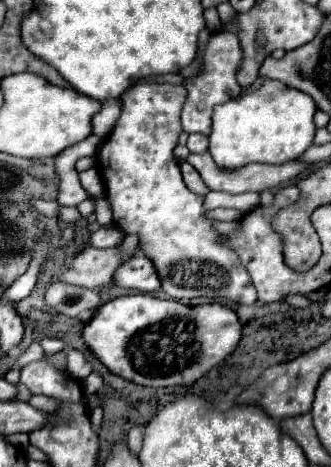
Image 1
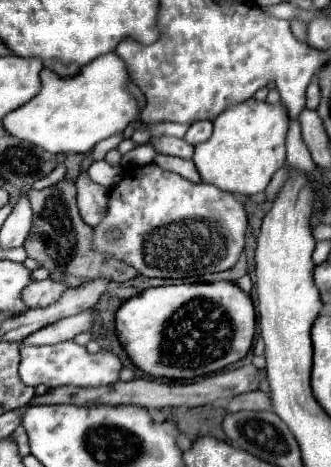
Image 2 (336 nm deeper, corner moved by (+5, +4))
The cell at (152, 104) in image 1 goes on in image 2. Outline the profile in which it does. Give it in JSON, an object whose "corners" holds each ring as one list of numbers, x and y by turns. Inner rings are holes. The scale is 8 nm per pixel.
{"corners":[[146,164,134,170,128,170,120,184,116,184,110,192,106,216,98,226,92,228,92,250,118,258,134,266,142,276,148,278,190,278,202,276,210,272,222,272,232,268,240,252,244,250,244,232,248,226,248,216,242,204,232,194,218,190,210,184,190,184,182,176,162,170,156,164],[106,228,120,228,122,236,116,242,106,242]]}

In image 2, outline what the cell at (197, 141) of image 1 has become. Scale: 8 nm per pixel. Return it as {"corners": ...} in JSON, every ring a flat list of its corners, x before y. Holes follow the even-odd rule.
{"corners":[[200,120,200,122,194,122,190,126,190,130,186,132,184,138,190,144,200,144,200,142,206,142,210,136,212,136,212,122,210,120]]}

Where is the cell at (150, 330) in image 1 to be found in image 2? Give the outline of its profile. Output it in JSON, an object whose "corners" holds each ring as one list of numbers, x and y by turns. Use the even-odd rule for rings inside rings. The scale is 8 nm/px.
{"corners":[[234,282,148,288,116,312,118,340,130,360,150,376,192,380,242,360,254,340,256,312,250,296]]}

